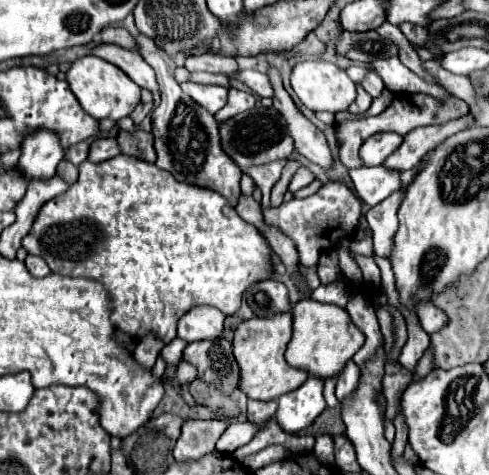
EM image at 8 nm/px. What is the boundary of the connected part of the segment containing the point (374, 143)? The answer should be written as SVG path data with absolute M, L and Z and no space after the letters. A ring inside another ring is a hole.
M396 132L374 134L362 144L360 158L364 160L366 166L380 166L400 144L402 144L402 136Z

